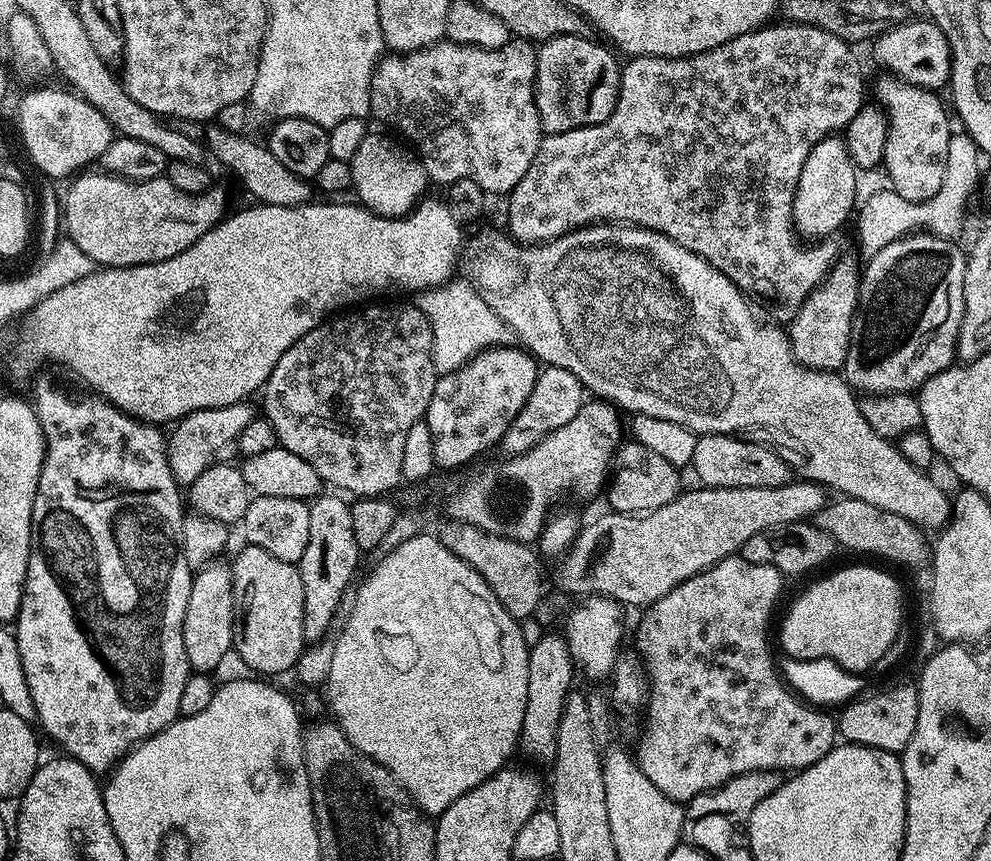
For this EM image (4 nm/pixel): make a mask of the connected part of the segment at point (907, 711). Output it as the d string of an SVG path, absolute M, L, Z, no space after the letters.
M908 684L876 692L873 696L861 695L839 709L838 736L849 744L861 744L867 748L877 748L887 752L903 753L904 748L914 738L914 726L918 722L919 691Z

